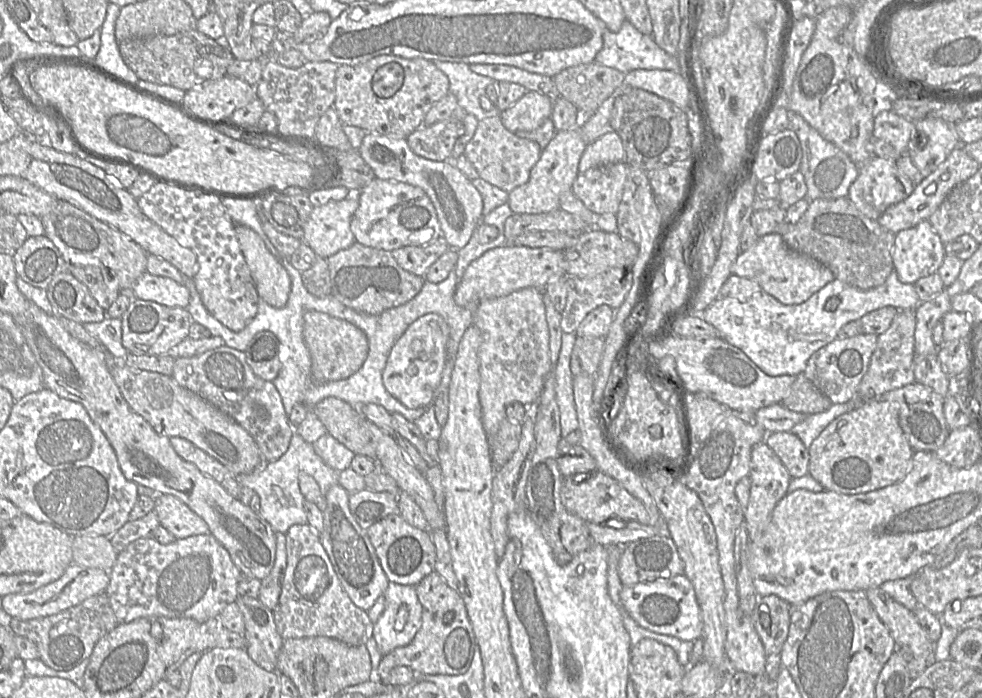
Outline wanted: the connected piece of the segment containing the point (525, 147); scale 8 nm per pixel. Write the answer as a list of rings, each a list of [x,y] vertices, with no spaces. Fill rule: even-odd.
[[[498,114],[479,121],[474,136],[464,150],[464,155],[473,164],[480,178],[507,192],[528,180],[541,153],[538,143],[509,131]]]

